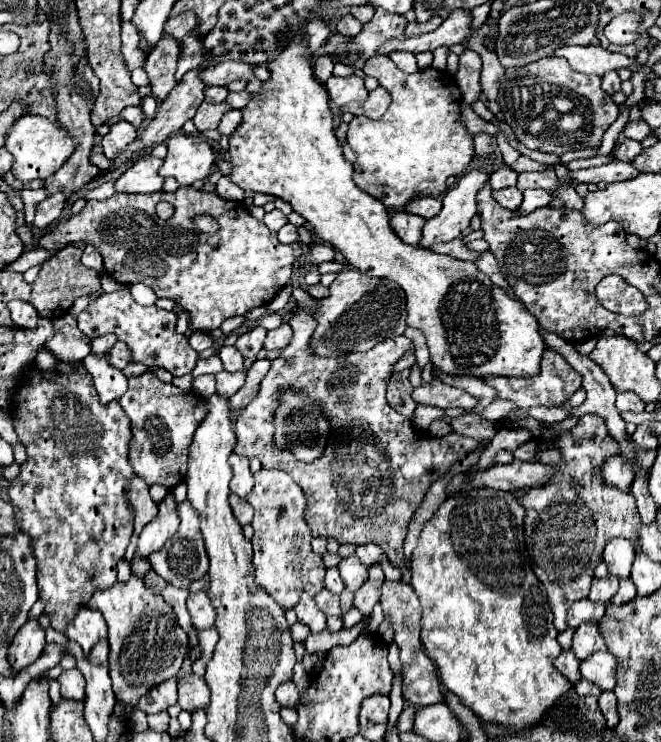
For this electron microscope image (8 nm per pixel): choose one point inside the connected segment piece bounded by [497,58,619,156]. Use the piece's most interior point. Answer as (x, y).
(593, 111)

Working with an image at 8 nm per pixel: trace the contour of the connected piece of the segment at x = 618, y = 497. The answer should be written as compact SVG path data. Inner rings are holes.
M581 416L575 428L553 438L551 448L561 454L557 462L561 472L557 472L545 488L523 488L519 502L527 512L525 544L531 556L531 568L547 588L551 612L555 614L555 628L563 632L567 628L565 616L569 606L589 594L593 570L601 562L605 544L617 536L627 536L627 540L637 542L637 526L641 520L631 492L617 490L601 480L603 460L621 454L619 444L609 436L601 416ZM573 480L581 484L583 494L573 492Z

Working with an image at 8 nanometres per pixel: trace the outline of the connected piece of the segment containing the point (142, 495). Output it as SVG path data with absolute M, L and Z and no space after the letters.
M133 476L133 480L129 480L127 496L129 496L129 504L133 508L134 532L141 532L143 526L149 524L157 516L157 504L151 500L145 480L139 476Z

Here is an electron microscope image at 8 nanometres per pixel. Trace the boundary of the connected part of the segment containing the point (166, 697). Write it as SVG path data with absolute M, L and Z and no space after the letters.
M167 680L163 684L159 684L157 688L151 688L149 694L145 694L139 700L137 708L147 714L157 714L161 710L167 710L173 704L177 704L177 682Z

